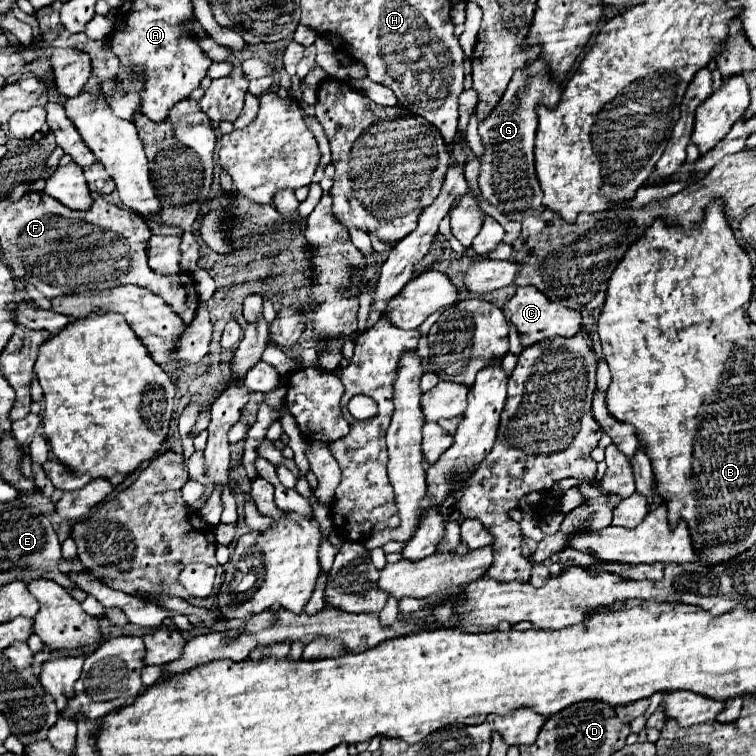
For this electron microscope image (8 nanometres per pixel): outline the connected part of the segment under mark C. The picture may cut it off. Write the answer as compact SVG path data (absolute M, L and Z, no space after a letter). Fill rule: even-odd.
M520 286L516 290L516 294L504 304L504 316L506 320L516 328L516 332L520 334L520 342L524 348L552 338L552 336L574 336L580 326L582 326L582 316L576 310L568 310L556 302L550 302L542 292L538 292L532 286Z

